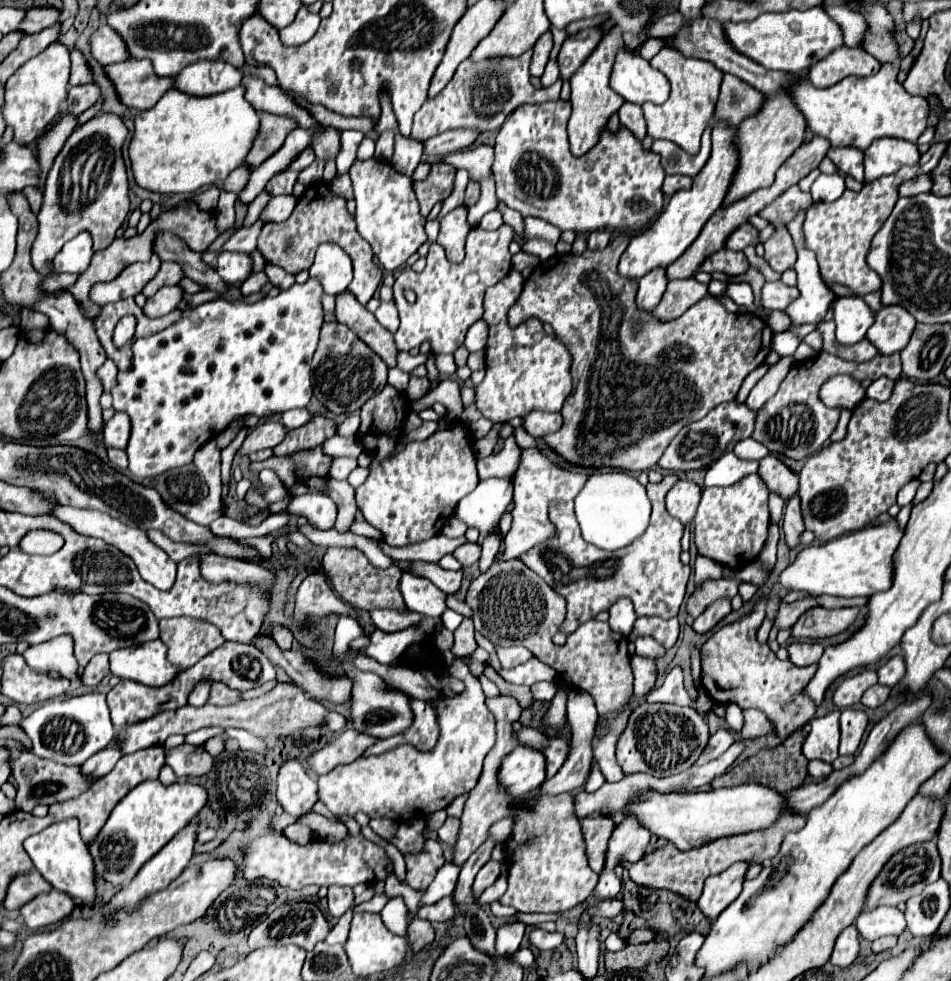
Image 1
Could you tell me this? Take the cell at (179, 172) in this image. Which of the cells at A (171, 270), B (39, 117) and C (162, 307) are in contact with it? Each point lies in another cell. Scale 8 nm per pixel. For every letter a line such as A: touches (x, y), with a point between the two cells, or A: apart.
A: apart
B: apart
C: apart

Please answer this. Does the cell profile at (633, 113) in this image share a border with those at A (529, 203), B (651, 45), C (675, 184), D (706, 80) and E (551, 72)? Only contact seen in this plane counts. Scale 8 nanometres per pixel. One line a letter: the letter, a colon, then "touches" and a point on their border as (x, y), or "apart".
A: touches (631, 132)
B: apart
C: apart
D: touches (644, 119)
E: apart

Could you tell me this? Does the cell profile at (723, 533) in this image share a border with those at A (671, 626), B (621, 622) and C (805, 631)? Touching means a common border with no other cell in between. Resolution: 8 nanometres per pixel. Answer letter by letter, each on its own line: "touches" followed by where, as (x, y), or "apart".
A: apart
B: apart
C: apart

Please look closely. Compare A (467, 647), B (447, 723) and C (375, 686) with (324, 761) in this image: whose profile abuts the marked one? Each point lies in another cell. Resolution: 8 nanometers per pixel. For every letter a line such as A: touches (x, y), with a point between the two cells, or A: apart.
A: apart
B: touches (338, 765)
C: touches (362, 733)

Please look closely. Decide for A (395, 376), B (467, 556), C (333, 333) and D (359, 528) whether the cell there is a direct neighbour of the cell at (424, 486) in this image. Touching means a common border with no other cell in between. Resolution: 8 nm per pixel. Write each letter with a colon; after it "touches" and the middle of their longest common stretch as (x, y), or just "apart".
A: touches (396, 389)
B: apart
C: touches (373, 396)
D: touches (373, 526)

